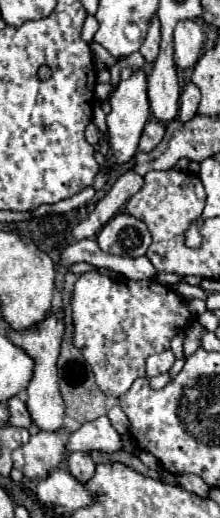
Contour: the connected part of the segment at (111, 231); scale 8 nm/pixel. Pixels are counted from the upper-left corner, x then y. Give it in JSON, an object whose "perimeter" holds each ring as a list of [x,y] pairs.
{"perimeter":[[[118,213],[98,233],[98,245],[102,251],[122,257],[140,257],[152,243],[152,235],[144,221]]]}

